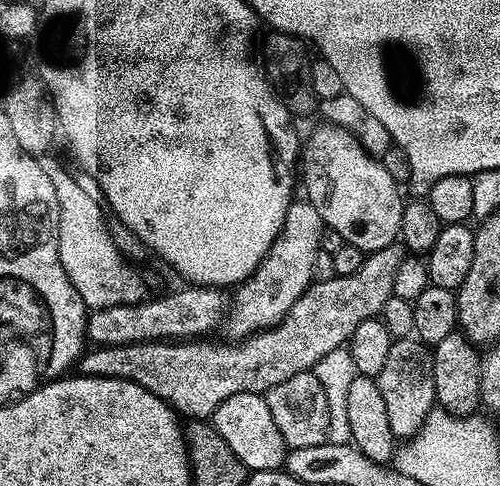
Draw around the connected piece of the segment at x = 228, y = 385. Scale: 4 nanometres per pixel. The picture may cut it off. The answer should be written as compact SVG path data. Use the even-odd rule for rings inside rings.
M395 243L369 254L356 275L327 275L315 280L304 291L304 295L300 295L300 299L292 303L288 315L284 315L281 323L234 343L238 345L213 345L210 341L204 341L208 339L186 339L181 343L163 339L137 341L134 345L103 345L91 348L91 353L90 350L83 352L80 358L81 372L87 377L119 377L125 381L135 381L137 385L152 391L152 395L165 401L183 418L213 418L216 407L220 407L224 399L232 399L232 395L241 393L264 395L272 387L276 387L276 383L292 379L292 375L311 372L314 364L324 359L328 351L343 348L349 342L352 331L356 331L356 327L360 327L360 323L364 323L369 317L378 317L389 297L394 295L392 283L396 279L396 271L400 268L403 256L403 246Z

